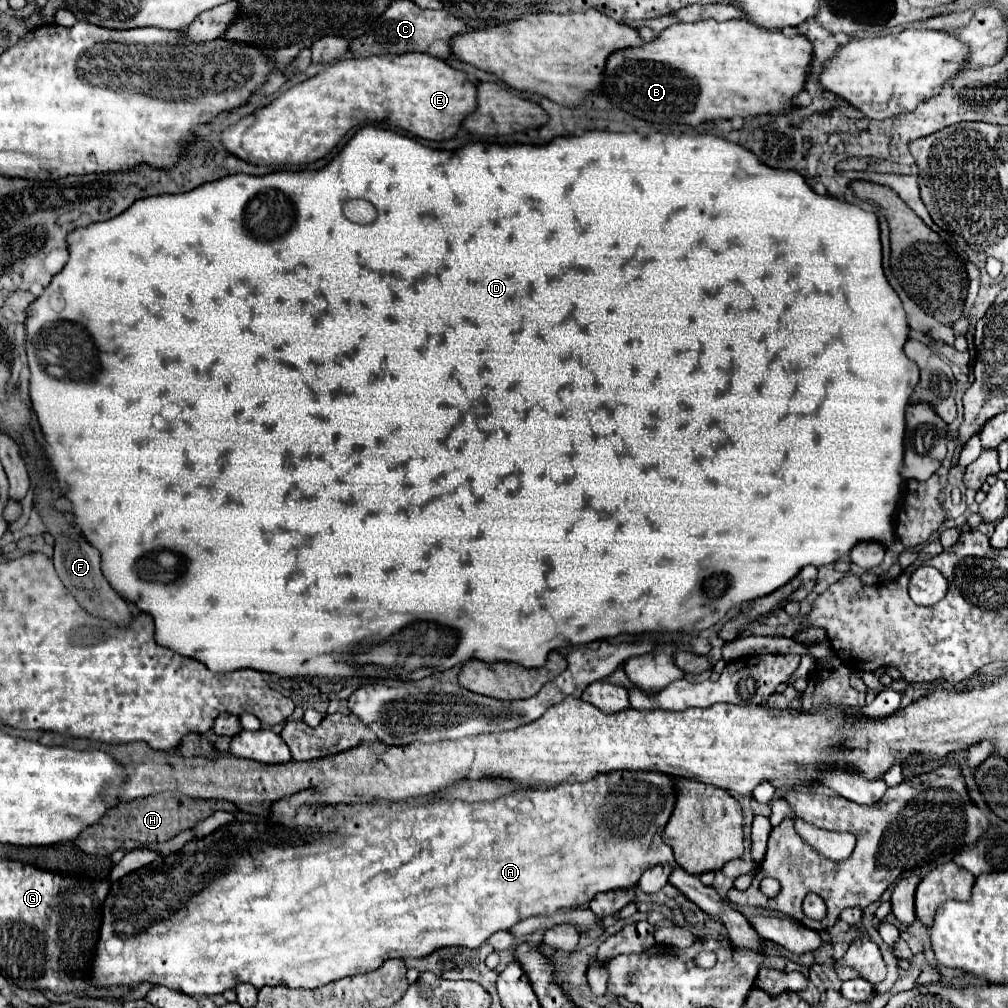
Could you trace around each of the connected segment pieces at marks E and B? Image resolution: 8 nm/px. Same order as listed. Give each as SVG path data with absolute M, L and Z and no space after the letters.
M423 52L339 60L333 66L325 68L321 74L291 86L271 104L255 110L253 114L241 118L237 124L225 128L221 132L221 144L229 154L249 164L301 166L321 160L341 142L341 138L351 128L367 122L385 124L389 128L401 128L423 140L449 140L459 130L463 118L475 110L475 94L475 84L469 82L463 72L453 70L439 58L423 56Z
M699 20L693 24L673 24L657 34L655 40L627 50L613 52L605 62L603 86L599 90L617 108L647 122L677 122L697 126L711 120L733 116L763 116L789 110L791 98L803 90L805 74L811 64L813 46L803 36L785 36L781 30L765 30L747 20Z

